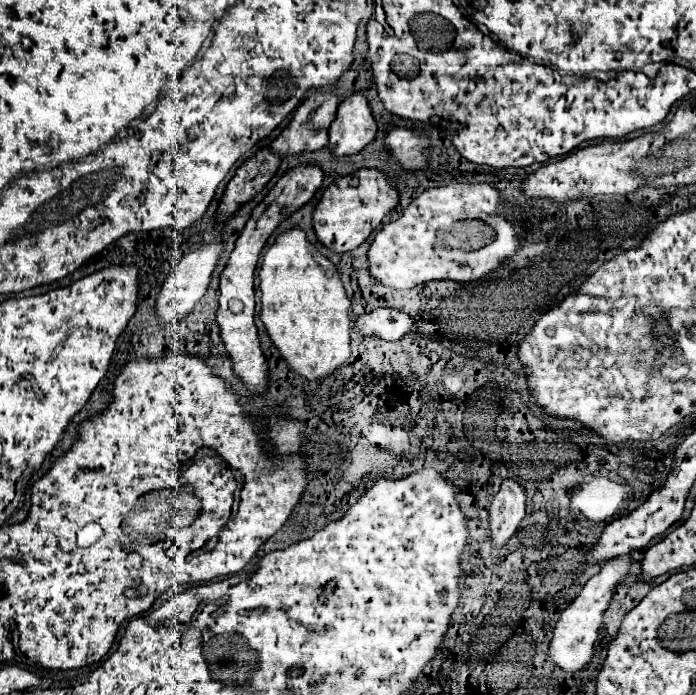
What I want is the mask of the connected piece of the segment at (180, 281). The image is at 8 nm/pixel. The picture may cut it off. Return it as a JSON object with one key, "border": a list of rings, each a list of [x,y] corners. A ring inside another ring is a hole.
{"border":[[[212,242],[208,246],[202,246],[198,252],[186,254],[180,260],[174,274],[164,282],[164,286],[162,286],[162,290],[160,290],[158,298],[156,298],[156,318],[158,318],[158,324],[162,328],[178,326],[192,312],[196,302],[206,294],[206,288],[210,284],[210,276],[212,276],[216,264],[218,264],[222,248],[224,248],[222,242]]]}

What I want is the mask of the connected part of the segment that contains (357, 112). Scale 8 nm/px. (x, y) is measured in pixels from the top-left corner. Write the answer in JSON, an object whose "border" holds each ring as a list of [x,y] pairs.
{"border":[[[356,92],[340,102],[336,120],[328,130],[326,148],[334,156],[358,154],[376,136],[376,120],[370,112],[366,96]]]}

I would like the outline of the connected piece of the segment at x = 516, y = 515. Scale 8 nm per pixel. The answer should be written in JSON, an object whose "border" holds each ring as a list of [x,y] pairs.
{"border":[[[504,480],[500,492],[494,496],[488,520],[490,520],[490,540],[494,548],[502,548],[510,536],[516,534],[520,520],[524,518],[524,488],[514,480]]]}

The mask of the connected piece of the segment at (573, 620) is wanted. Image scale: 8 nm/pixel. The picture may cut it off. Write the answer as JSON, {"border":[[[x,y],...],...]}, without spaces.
{"border":[[[628,554],[628,556],[618,556],[616,560],[610,560],[608,564],[604,564],[600,574],[592,576],[582,588],[582,592],[572,600],[572,604],[560,614],[560,620],[554,626],[554,636],[548,652],[550,652],[550,660],[564,672],[582,670],[590,662],[594,654],[594,642],[598,640],[598,628],[602,626],[602,614],[612,600],[612,590],[616,588],[616,584],[626,574],[630,574],[630,562],[632,562],[632,556]]]}

